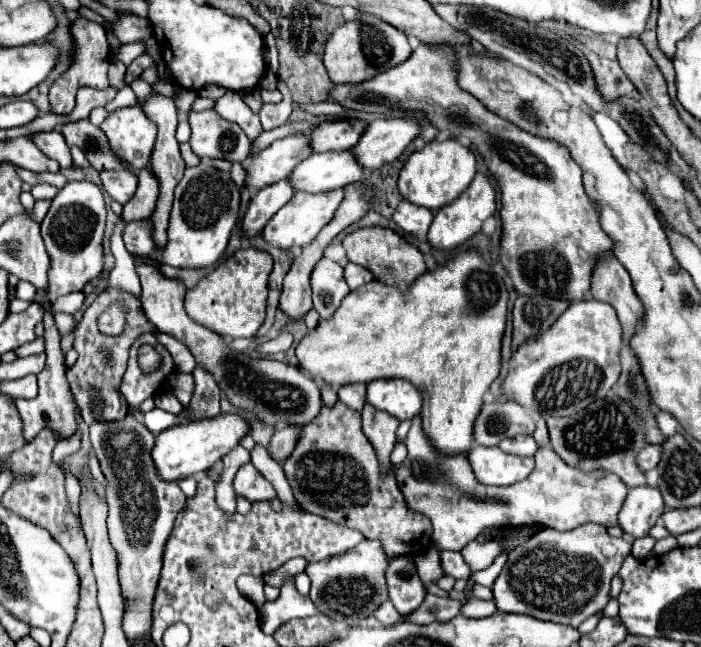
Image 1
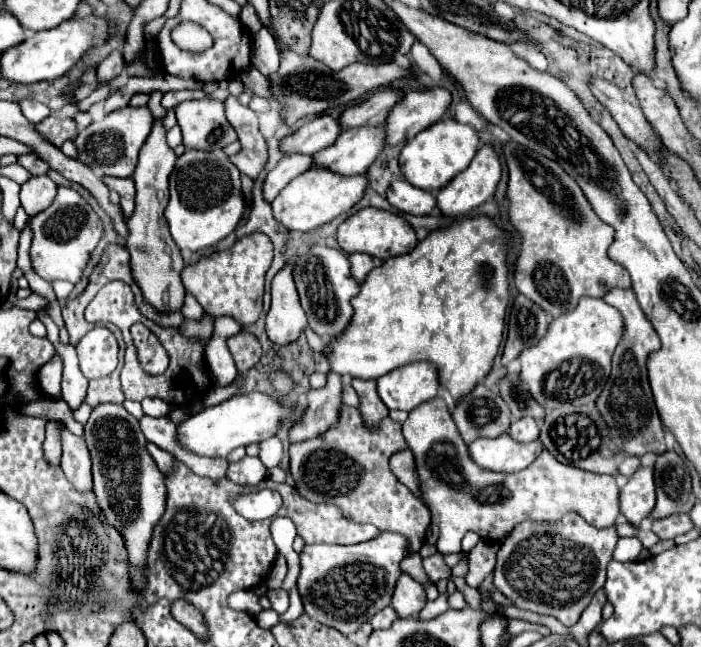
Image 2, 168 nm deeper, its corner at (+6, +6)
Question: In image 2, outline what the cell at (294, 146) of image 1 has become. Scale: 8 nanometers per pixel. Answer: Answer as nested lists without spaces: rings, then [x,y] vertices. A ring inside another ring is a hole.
[[[321,114],[315,120],[309,120],[307,124],[303,124],[291,136],[283,138],[281,150],[287,154],[291,154],[291,152],[315,154],[315,152],[335,144],[335,138],[339,138],[341,132],[343,132],[343,128],[339,126],[337,116]]]

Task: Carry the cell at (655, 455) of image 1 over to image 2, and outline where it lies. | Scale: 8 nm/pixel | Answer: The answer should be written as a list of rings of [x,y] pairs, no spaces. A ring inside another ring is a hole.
[[[625,456],[623,460],[619,460],[619,474],[621,476],[631,476],[637,468],[639,468],[639,458],[635,458],[635,456]]]

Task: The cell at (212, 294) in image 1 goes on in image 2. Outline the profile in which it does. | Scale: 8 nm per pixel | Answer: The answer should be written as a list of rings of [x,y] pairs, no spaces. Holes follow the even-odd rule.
[[[263,232],[243,236],[227,250],[215,250],[183,268],[183,286],[197,298],[207,314],[233,316],[239,324],[253,324],[263,312],[263,286],[265,274],[273,262],[273,244]]]

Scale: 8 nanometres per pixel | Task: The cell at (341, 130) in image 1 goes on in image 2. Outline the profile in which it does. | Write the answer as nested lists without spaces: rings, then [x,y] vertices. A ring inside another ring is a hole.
[[[391,88],[377,90],[365,102],[359,102],[355,106],[349,106],[339,116],[339,124],[343,128],[383,124],[387,120],[387,114],[391,112],[391,106],[395,106],[401,98],[403,98],[403,92],[401,90],[391,90]]]

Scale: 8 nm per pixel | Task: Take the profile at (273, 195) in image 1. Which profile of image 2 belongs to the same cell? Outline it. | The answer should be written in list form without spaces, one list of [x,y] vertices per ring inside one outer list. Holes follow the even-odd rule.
[[[307,154],[285,156],[265,178],[265,186],[263,186],[265,198],[271,202],[295,176],[309,170],[311,164],[313,164],[313,156],[307,156]]]

